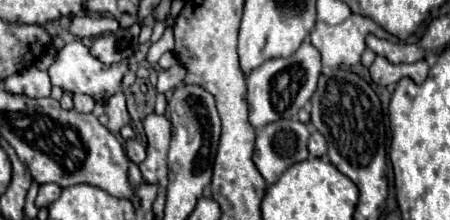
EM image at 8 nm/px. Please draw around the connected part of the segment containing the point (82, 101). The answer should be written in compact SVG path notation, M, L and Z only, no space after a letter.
M74 95L72 99L74 99L74 109L78 113L92 113L94 103L96 103L92 97L88 97L88 95Z

